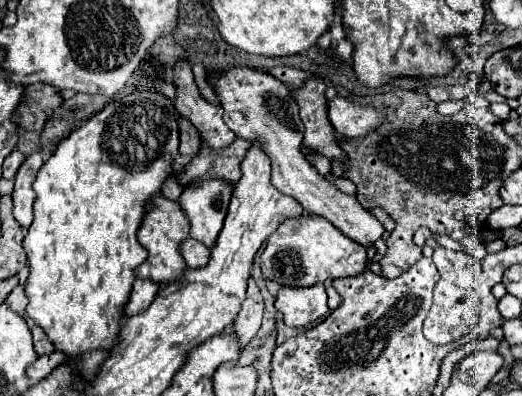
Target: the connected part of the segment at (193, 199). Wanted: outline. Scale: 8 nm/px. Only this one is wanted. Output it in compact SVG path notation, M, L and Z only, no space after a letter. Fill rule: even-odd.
M221 180L201 182L199 186L187 186L179 198L185 216L191 222L191 238L199 240L207 248L213 248L223 228L231 188Z

